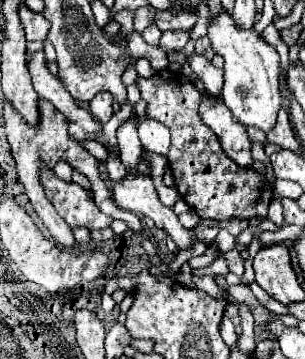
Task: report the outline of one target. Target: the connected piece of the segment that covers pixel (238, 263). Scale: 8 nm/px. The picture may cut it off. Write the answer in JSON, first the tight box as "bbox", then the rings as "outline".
{"bbox":[221,249,244,277],"outline":[[[233,249],[225,253],[221,252],[221,255],[225,257],[229,271],[242,277],[244,273],[244,260],[241,258],[240,253]]]}

